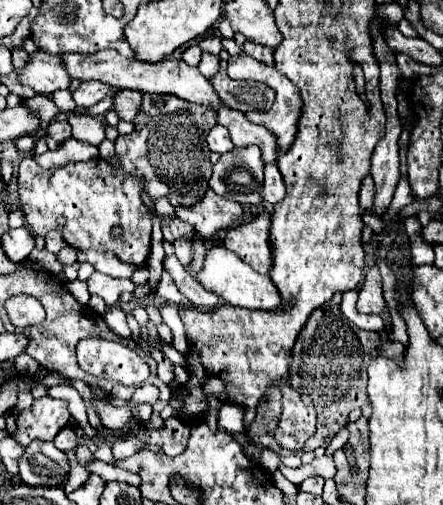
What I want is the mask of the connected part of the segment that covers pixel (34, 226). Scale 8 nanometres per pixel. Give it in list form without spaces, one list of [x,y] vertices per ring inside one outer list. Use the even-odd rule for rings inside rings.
[[[144,93],[144,95],[142,95],[140,111],[138,111],[138,115],[136,115],[136,119],[134,119],[134,125],[136,125],[136,129],[134,129],[132,135],[120,135],[120,137],[116,139],[116,153],[118,153],[120,163],[122,163],[120,167],[112,167],[108,161],[96,157],[96,159],[90,159],[90,161],[84,161],[84,163],[68,163],[68,165],[64,165],[64,167],[58,167],[58,169],[52,171],[52,175],[50,175],[50,179],[48,179],[48,169],[42,169],[42,167],[34,161],[32,155],[28,155],[28,157],[24,157],[24,159],[20,161],[20,169],[18,169],[18,195],[20,195],[22,211],[24,211],[26,221],[28,221],[28,225],[30,225],[30,231],[32,231],[34,235],[46,237],[46,233],[48,233],[50,229],[58,229],[58,227],[60,227],[60,225],[58,225],[58,219],[64,217],[66,223],[64,223],[64,227],[62,227],[60,231],[62,231],[62,235],[64,235],[64,241],[66,241],[70,247],[80,249],[80,251],[86,251],[86,249],[112,251],[112,253],[114,253],[120,261],[124,261],[124,263],[132,263],[132,265],[136,265],[136,267],[146,265],[146,259],[148,259],[148,253],[150,253],[150,233],[152,233],[152,227],[150,227],[150,225],[152,225],[152,223],[150,223],[150,219],[148,219],[148,209],[146,209],[146,205],[144,205],[142,199],[140,199],[140,191],[142,191],[142,187],[146,187],[148,193],[154,197],[154,201],[156,201],[158,197],[168,197],[174,207],[176,207],[176,205],[194,205],[194,201],[200,201],[200,199],[202,199],[202,193],[206,191],[210,173],[212,173],[212,163],[208,161],[208,159],[210,159],[210,149],[208,149],[208,145],[206,145],[206,135],[208,135],[210,129],[216,125],[216,117],[214,117],[214,109],[210,109],[210,107],[206,107],[206,105],[196,105],[196,103],[184,101],[184,99],[176,97],[176,95],[150,95],[150,93]],[[116,225],[122,227],[122,233],[120,233],[118,237],[112,235],[112,227],[116,227]]]

